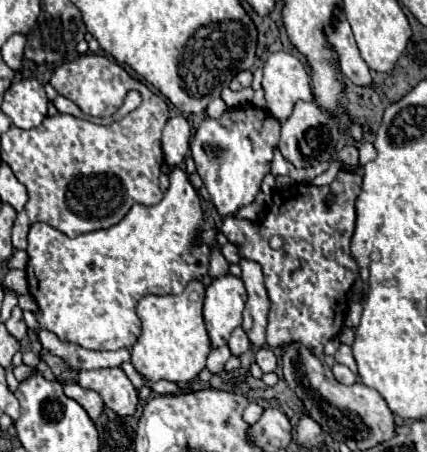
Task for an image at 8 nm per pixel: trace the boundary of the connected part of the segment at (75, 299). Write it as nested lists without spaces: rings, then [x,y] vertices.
[[[181,167],[169,169],[169,189],[157,205],[133,205],[131,211],[113,227],[85,233],[79,237],[67,237],[45,223],[35,223],[29,231],[29,263],[27,281],[29,293],[37,301],[41,313],[37,313],[41,329],[53,331],[57,337],[77,343],[93,351],[111,351],[121,347],[133,347],[141,333],[141,321],[135,313],[137,301],[145,295],[179,295],[193,279],[203,279],[209,267],[209,247],[193,245],[195,233],[203,225],[201,201],[187,173]]]

